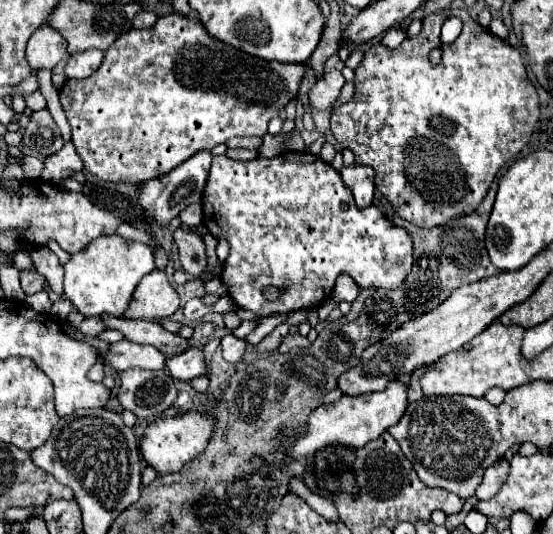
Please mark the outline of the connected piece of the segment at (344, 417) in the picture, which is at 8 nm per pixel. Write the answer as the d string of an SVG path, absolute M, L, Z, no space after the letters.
M398 379L390 381L384 391L364 393L358 397L346 395L340 401L326 403L320 409L316 409L316 413L312 413L306 433L296 439L294 447L290 449L290 455L292 457L308 457L308 455L316 453L316 449L322 449L332 443L364 447L368 441L376 439L384 431L388 431L388 427L396 425L400 421L400 417L404 415L406 407L408 407L408 385Z

